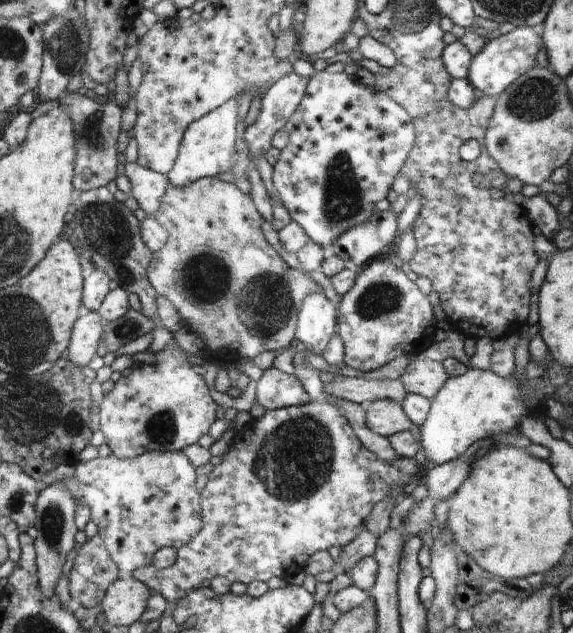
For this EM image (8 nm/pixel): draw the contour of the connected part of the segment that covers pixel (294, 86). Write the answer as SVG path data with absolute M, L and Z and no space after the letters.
M291 71L263 93L255 123L249 125L243 133L251 157L261 155L265 149L269 149L269 139L285 127L285 123L301 105L301 99L307 91L307 83L307 79Z

